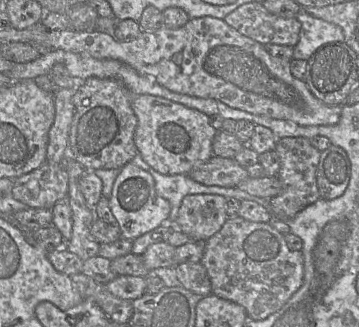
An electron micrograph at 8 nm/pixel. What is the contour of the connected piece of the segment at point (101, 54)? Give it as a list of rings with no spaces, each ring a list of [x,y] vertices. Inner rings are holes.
[[[211,16],[189,19],[184,26],[179,28],[162,26],[155,31],[141,31],[130,41],[119,41],[112,32],[49,30],[37,47],[41,50],[87,53],[99,60],[118,60],[131,66],[141,75],[154,77],[157,83],[173,92],[215,99],[229,107],[254,115],[292,121],[301,126],[335,125],[341,117],[341,105],[323,103],[311,93],[305,81],[291,74],[290,59],[272,56],[264,45],[242,35],[224,20]]]

